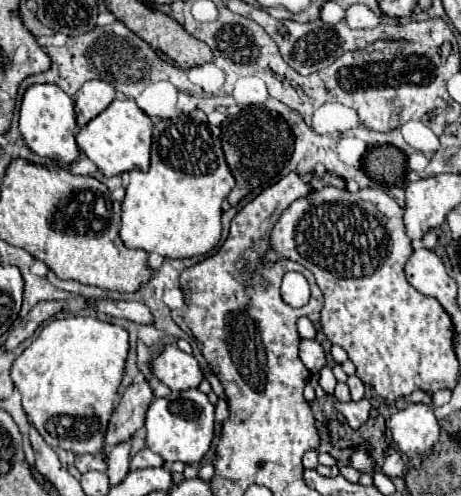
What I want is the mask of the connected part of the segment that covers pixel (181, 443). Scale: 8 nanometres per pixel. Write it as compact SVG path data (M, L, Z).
M199 390L171 392L167 398L155 398L147 410L147 446L159 454L167 464L177 460L185 464L199 462L211 448L215 436L215 406Z

